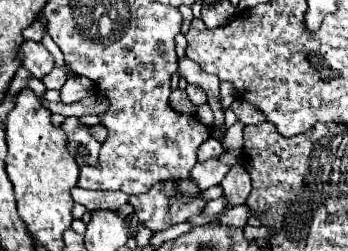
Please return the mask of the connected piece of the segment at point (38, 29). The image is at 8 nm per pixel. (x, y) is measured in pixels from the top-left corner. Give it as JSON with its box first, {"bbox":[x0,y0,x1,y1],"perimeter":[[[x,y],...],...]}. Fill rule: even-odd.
{"bbox":[24,21,44,42],"perimeter":[[[34,21],[28,29],[24,29],[24,40],[32,40],[36,42],[40,42],[42,39],[42,35],[44,35],[44,25],[42,25],[42,21]]]}

